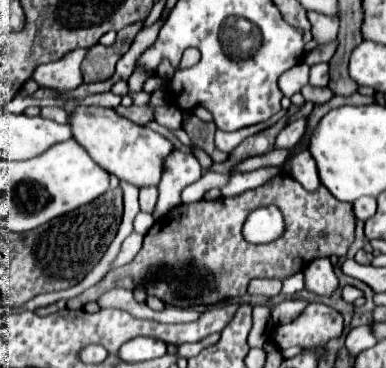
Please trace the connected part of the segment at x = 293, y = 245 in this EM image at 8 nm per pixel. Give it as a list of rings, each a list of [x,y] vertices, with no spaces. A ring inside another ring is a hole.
[[[278,174],[264,186],[246,190],[234,198],[198,200],[176,206],[154,222],[144,236],[142,250],[130,264],[108,272],[96,286],[88,288],[76,298],[70,298],[68,308],[84,308],[86,302],[96,300],[106,290],[118,286],[128,290],[144,286],[146,294],[158,296],[170,306],[212,306],[228,298],[244,296],[252,278],[284,280],[300,272],[316,258],[330,258],[332,254],[338,258],[346,256],[354,242],[354,230],[356,218],[352,204],[336,200],[322,184],[318,190],[308,192],[296,178]],[[266,204],[282,206],[282,214],[286,216],[286,232],[270,244],[248,244],[242,238],[242,224],[248,212]]]

